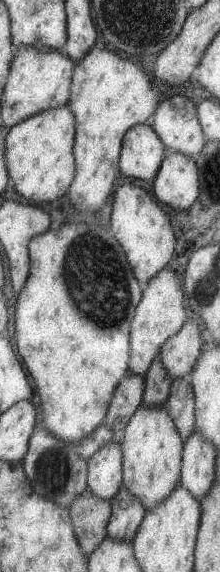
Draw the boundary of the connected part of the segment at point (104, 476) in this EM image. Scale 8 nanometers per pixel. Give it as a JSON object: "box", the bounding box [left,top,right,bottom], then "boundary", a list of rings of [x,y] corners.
{"box":[87,440,122,499],"boundary":[[[111,440],[87,461],[88,490],[100,498],[111,499],[122,485],[122,447]]]}

